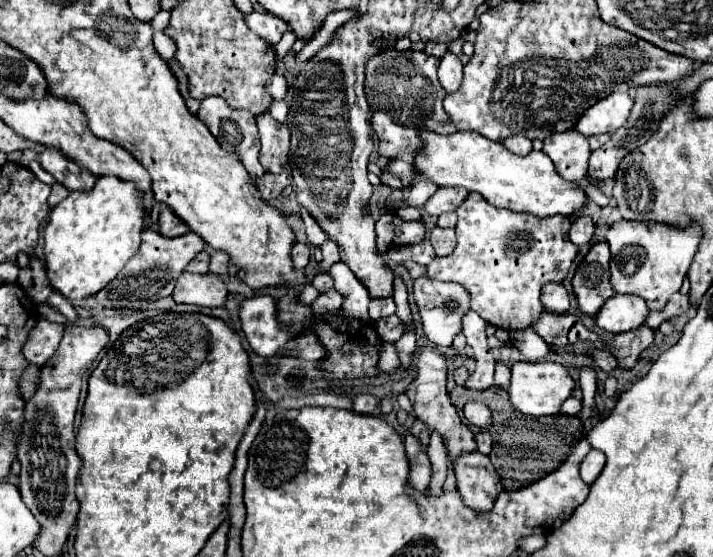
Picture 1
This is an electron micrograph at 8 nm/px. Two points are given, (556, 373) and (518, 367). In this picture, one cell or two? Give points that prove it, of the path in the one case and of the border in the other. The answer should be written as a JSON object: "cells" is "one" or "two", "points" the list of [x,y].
{"cells":"one","points":[[556,371]]}

